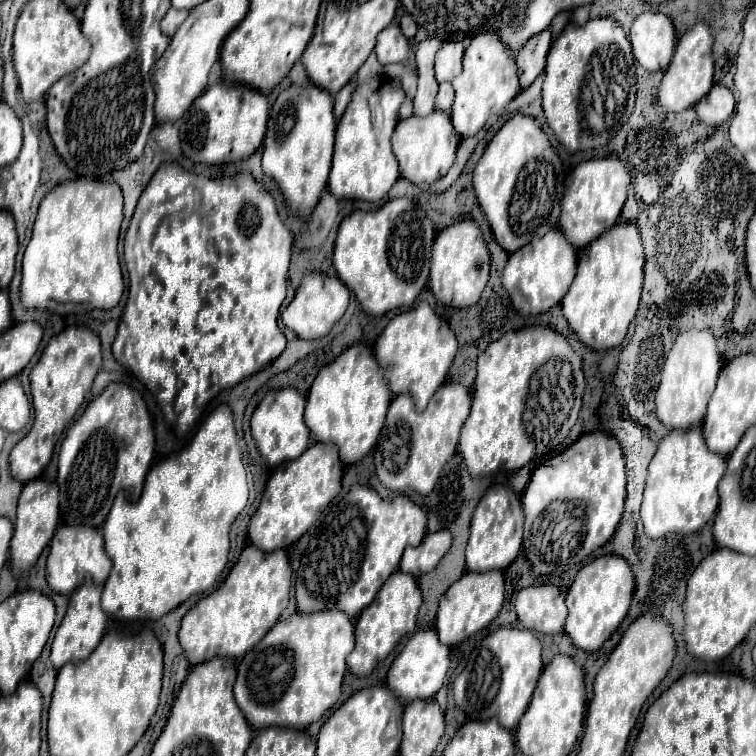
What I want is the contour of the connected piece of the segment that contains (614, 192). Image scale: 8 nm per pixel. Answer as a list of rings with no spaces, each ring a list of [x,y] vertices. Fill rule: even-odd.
[[[613,155],[605,159],[583,161],[571,171],[561,199],[559,227],[575,249],[583,249],[587,243],[591,243],[617,223],[621,207],[627,197],[627,185],[629,185],[629,173],[625,165]]]

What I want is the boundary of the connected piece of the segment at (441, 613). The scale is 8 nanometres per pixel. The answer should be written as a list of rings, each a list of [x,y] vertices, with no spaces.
[[[487,571],[481,575],[465,573],[459,581],[455,581],[447,593],[441,597],[439,611],[437,611],[437,635],[441,643],[445,645],[457,645],[471,637],[473,633],[481,631],[487,627],[499,613],[503,599],[505,599],[505,589],[503,589],[503,573],[501,571]]]

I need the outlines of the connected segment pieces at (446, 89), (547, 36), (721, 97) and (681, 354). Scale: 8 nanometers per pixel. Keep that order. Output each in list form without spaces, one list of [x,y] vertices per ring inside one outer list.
[[[441,83],[439,93],[435,97],[435,109],[451,111],[451,105],[453,105],[453,87],[451,83]]]
[[[545,29],[541,35],[529,39],[519,51],[517,51],[517,73],[519,73],[519,83],[521,89],[527,89],[537,75],[545,69],[545,57],[551,47],[551,33]]]
[[[719,83],[713,85],[709,95],[703,97],[695,105],[699,121],[709,127],[717,127],[717,125],[725,123],[733,115],[733,109],[735,109],[733,91],[727,89],[725,85],[719,85]]]
[[[711,331],[681,333],[673,349],[669,351],[669,357],[665,361],[663,375],[661,375],[661,385],[655,395],[659,421],[667,429],[691,429],[701,425],[721,367],[723,367],[721,357]]]

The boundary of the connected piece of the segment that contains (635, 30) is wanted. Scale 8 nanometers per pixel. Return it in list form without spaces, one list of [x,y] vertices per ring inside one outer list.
[[[647,11],[639,15],[629,31],[635,59],[647,71],[665,71],[677,45],[671,19],[663,13]]]

